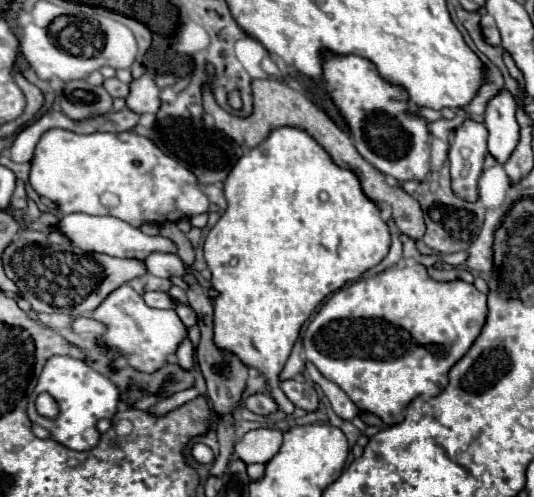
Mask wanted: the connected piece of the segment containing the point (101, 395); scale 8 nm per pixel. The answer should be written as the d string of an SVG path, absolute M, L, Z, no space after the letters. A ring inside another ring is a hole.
M51 356L47 360L47 364L43 366L43 372L39 376L39 382L35 386L33 396L29 398L27 414L29 414L31 422L47 428L51 438L55 442L59 442L61 446L75 450L75 452L85 452L85 450L91 450L93 446L97 446L97 442L99 442L97 422L101 418L115 416L117 402L121 398L121 390L107 376L99 376L99 372L93 372L91 368L89 368L89 374L81 373L79 366L81 366L79 360L75 360L71 356ZM43 392L51 394L53 400L57 402L57 406L59 406L57 418L43 418L37 414L35 398Z

